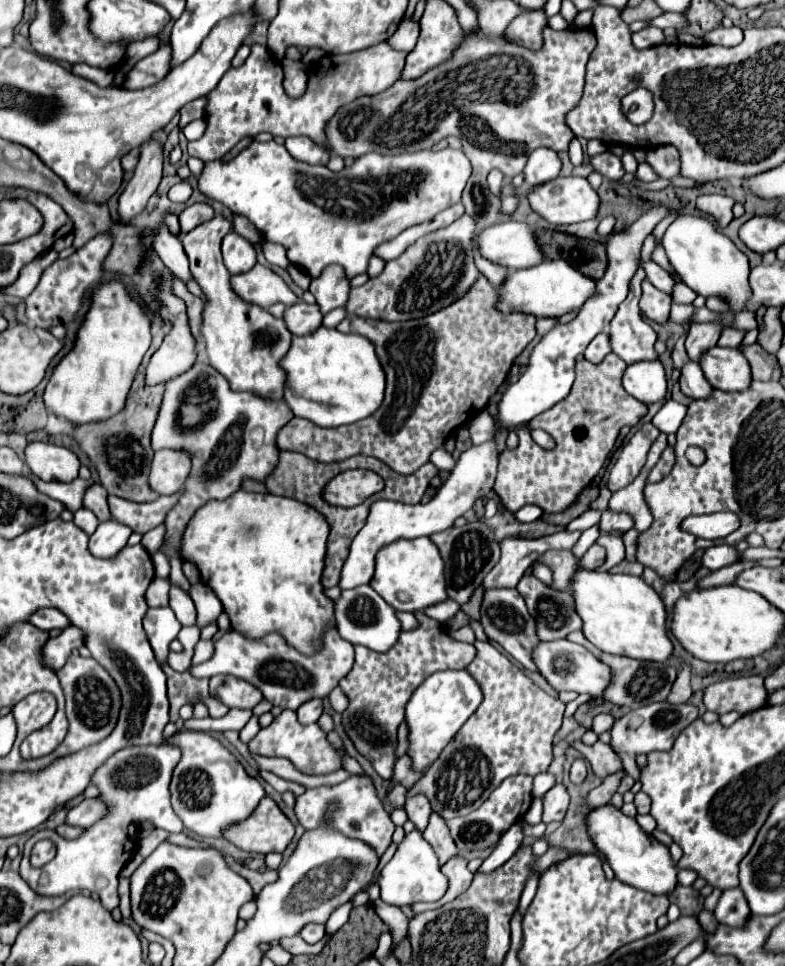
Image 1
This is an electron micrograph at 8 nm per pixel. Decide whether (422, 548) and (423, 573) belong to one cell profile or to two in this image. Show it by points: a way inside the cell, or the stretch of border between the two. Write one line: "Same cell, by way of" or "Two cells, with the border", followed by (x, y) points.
Same cell, by way of (421, 561)

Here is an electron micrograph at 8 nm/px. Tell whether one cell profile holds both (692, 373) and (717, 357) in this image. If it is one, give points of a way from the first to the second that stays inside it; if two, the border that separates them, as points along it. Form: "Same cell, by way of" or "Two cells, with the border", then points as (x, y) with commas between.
Two cells, with the border (700, 363), (700, 366), (704, 371), (704, 376), (706, 377), (706, 380), (708, 380), (708, 382), (715, 389)

